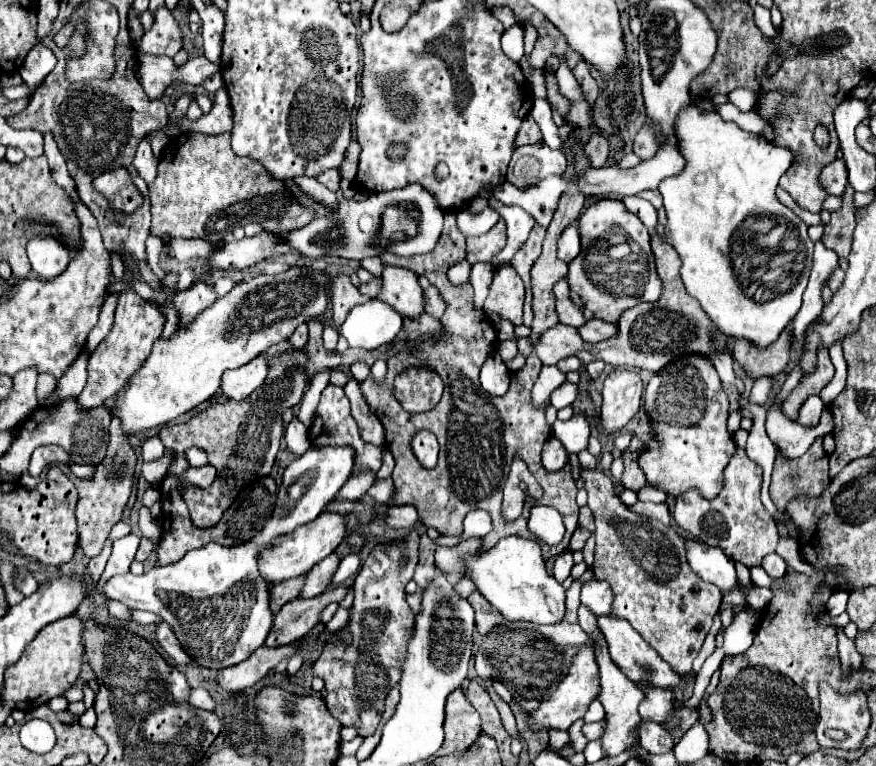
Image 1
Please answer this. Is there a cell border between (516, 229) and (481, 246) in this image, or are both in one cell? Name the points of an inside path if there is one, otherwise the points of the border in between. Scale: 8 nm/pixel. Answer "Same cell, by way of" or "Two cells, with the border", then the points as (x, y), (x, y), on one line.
Two cells, with the border (491, 263), (491, 260), (505, 248), (507, 243), (506, 222), (503, 217), (500, 217)

